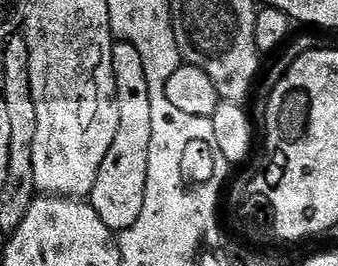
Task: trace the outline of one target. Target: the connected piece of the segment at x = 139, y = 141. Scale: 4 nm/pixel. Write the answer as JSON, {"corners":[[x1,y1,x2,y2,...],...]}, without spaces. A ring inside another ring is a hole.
{"corners":[[116,41,113,48,113,72,115,95,119,97,121,124,117,124,117,137,113,148,105,156,97,172,97,184,89,195,91,206,112,232,122,232,137,224,141,208,145,204,145,180,149,172,149,140,151,139,151,105,149,104,149,80,145,80,145,64,141,64,141,52,133,44]]}

